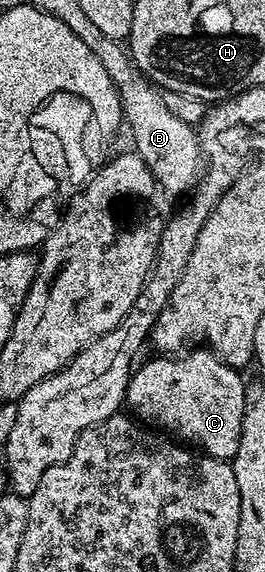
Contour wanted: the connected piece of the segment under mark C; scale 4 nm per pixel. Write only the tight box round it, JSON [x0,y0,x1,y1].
[126,350,249,461]

